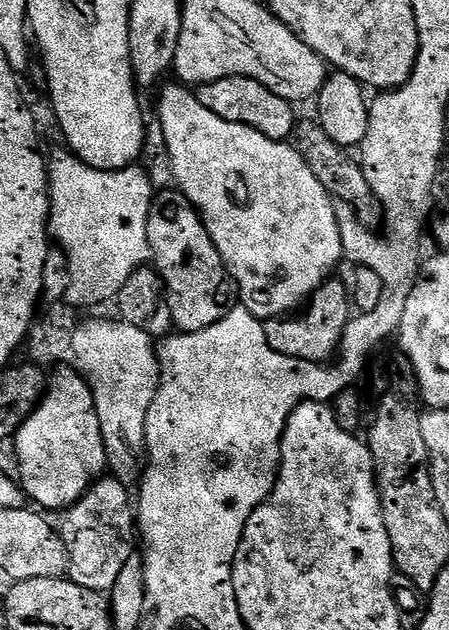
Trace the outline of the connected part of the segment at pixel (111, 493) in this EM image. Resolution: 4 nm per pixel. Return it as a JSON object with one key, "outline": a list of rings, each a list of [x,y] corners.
{"outline":[[[113,474],[102,475],[93,487],[64,513],[65,521],[59,524],[61,542],[67,546],[71,579],[79,586],[104,594],[112,593],[119,574],[130,567],[133,543],[139,540],[139,525],[135,496],[129,493],[130,485]]]}

